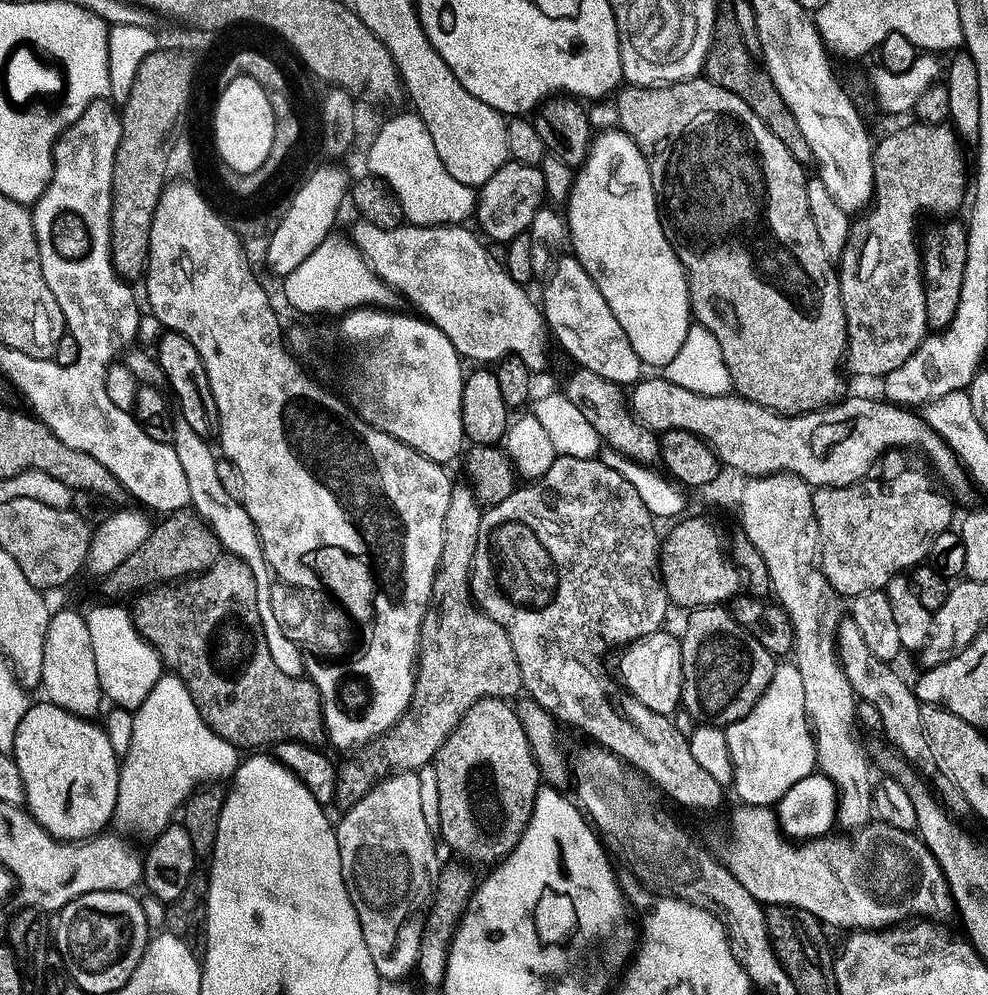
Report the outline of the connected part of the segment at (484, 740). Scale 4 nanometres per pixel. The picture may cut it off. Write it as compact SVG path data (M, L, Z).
M483 700L475 704L460 725L449 731L448 741L436 756L434 767L441 799L438 832L442 840L444 835L445 842L460 855L457 857L469 865L495 866L504 863L510 854L514 854L518 842L522 842L542 787L541 769L517 709L507 700Z

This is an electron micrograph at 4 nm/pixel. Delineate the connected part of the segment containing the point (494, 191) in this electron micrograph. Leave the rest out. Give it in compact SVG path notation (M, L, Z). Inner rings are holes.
M509 162L479 189L476 201L475 219L480 220L479 231L485 237L497 240L501 246L507 246L512 240L527 233L534 222L535 215L545 207L547 197L546 178L540 168Z

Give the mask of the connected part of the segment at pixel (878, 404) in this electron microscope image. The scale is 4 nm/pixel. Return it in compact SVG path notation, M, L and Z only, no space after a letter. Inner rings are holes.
M665 378L659 380L641 379L630 392L630 407L637 420L657 434L672 431L688 432L703 440L709 447L715 449L721 465L725 469L733 468L741 472L744 478L759 478L761 476L797 476L813 489L845 488L867 479L878 460L886 450L906 448L918 450L936 470L939 481L952 488L958 494L964 494L972 486L963 464L954 454L951 447L936 431L929 427L921 415L903 407L897 407L887 401L845 399L843 402L825 408L823 412L808 412L805 416L782 416L768 408L758 406L754 402L743 399L735 394L720 397L706 397L702 394L676 386Z

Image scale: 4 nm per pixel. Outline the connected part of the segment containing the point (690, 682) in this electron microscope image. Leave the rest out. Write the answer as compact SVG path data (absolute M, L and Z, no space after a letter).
M719 606L713 608L698 608L688 616L688 625L682 631L682 662L684 663L684 699L682 701L683 711L689 712L694 719L698 720L701 725L720 725L727 726L729 724L737 724L744 716L749 716L752 713L752 707L756 705L758 700L766 694L766 690L770 686L770 682L774 682L774 674L778 667L777 657L770 654L770 650L766 650L766 646L762 646L762 642L758 642L758 638L751 636L744 627L732 617L731 611L727 607Z

